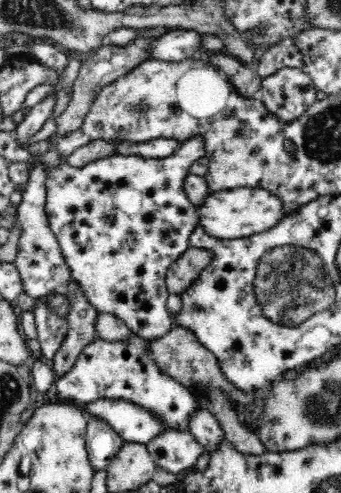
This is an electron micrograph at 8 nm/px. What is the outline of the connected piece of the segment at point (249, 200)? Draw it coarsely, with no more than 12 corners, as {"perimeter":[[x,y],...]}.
{"perimeter":[[265,188],[210,191],[199,224],[219,239],[275,227],[289,212]]}

